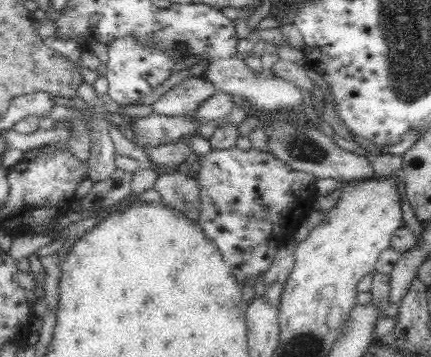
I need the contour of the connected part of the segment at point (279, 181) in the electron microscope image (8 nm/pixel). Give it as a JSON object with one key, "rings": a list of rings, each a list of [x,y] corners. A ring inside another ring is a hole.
{"rings":[[[237,147],[211,149],[199,159],[200,170],[195,179],[200,189],[201,214],[196,224],[218,247],[224,263],[231,267],[240,286],[245,282],[254,285],[254,281],[270,269],[278,248],[286,246],[293,239],[299,223],[313,210],[317,179],[311,174],[290,168],[272,153],[254,147],[245,151]]]}

